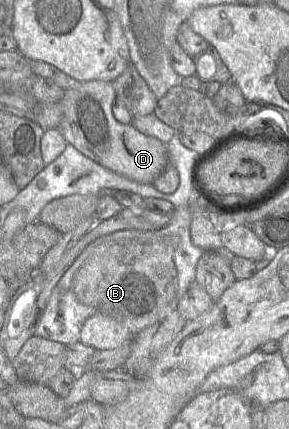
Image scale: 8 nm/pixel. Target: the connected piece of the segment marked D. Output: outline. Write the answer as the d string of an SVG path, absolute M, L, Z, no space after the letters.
M91 80L82 82L78 88L64 91L64 97L59 102L63 109L63 116L57 129L67 143L101 166L139 183L152 184L165 170L168 165L166 146L158 139L141 133L132 124L122 124L115 119L112 106L117 97L113 82Z

